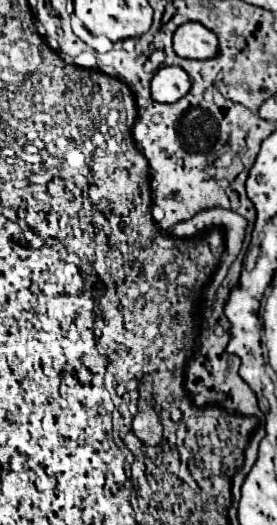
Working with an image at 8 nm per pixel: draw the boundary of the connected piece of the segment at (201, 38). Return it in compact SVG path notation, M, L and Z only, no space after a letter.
M186 22L176 28L174 38L174 52L182 58L206 60L218 54L218 38L214 32L204 28L200 22Z

